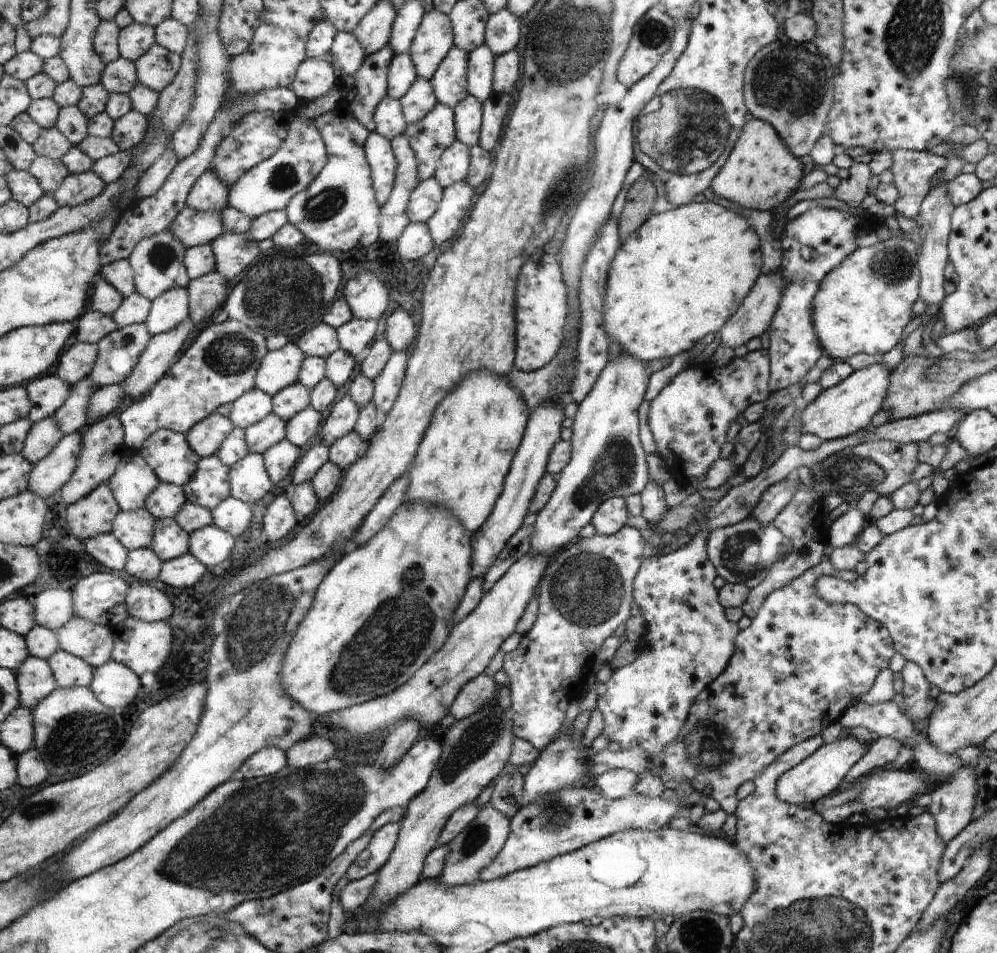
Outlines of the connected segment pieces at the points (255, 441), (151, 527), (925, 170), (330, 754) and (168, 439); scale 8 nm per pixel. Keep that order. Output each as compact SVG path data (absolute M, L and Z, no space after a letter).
M272 412L270 416L266 416L260 422L245 428L245 432L250 452L263 455L268 448L287 436L286 422Z
M148 507L134 511L122 511L115 520L114 534L128 550L152 549L156 537L157 518Z
M892 149L890 152L893 183L899 189L894 208L906 218L916 220L923 200L932 187L931 180L947 166L947 160L930 151Z
M320 735L298 742L285 750L287 765L297 771L334 758L334 744Z
M170 429L156 431L140 450L162 481L186 487L199 471L202 457L191 447L187 435Z

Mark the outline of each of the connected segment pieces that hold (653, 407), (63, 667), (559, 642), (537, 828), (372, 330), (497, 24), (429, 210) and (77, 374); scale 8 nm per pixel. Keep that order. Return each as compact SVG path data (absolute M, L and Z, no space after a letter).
M766 349L749 351L744 357L736 357L727 365L716 365L712 362L705 362L700 366L694 366L689 363L687 367L679 372L664 387L660 393L650 401L647 421L652 431L657 453L666 462L668 471L673 469L683 469L685 476L694 481L689 490L693 499L695 499L695 490L701 486L701 481L705 479L707 472L720 458L722 444L726 442L726 430L732 421L747 410L751 404L761 403L766 400L770 394L770 356Z
M61 649L52 656L50 662L60 687L92 686L96 676L96 668L87 660Z
M624 525L613 535L596 533L588 539L578 537L551 558L538 588L539 611L536 620L532 628L521 636L520 644L506 653L503 659L503 670L509 680L509 710L514 736L529 742L536 750L541 751L554 741L562 728L566 709L585 694L585 684L592 673L599 648L614 635L618 626L631 618L635 576L646 556L646 541L642 531Z
M584 786L555 792L539 801L522 806L511 818L510 838L498 856L480 872L478 880L491 881L522 869L535 867L538 863L547 863L548 860L556 859L560 855L578 851L579 848L606 839L618 831L655 831L668 827L681 807L690 807L706 798L707 795L696 790L687 797L677 795L672 800L666 800L662 796L645 797L636 793L619 799L609 799L597 788Z
M350 319L342 327L336 329L339 337L340 349L357 356L370 346L370 342L374 340L376 334L376 322L374 319Z
M508 8L490 15L486 43L494 56L514 51L520 42L520 19Z
M434 177L419 182L411 192L410 206L407 208L410 222L426 223L439 210L443 189Z
M78 340L60 358L57 374L76 386L91 376L99 360L99 344Z

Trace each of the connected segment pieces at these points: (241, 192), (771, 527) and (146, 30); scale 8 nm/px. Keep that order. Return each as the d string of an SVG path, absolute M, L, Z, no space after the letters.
M298 113L289 123L283 145L270 157L253 166L231 186L230 206L252 219L272 211L285 210L292 197L304 191L320 175L327 164L327 150L321 132L314 121L308 121Z
M752 516L738 524L713 530L709 536L708 556L719 575L728 583L744 584L749 589L758 587L770 574L771 568L793 551L791 540L772 521L759 521Z
M134 22L123 29L120 37L121 52L128 60L137 62L147 55L158 42L157 27Z

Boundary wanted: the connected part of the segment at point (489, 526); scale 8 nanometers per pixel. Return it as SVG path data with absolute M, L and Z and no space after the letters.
M564 400L554 403L546 402L543 406L536 407L529 413L524 438L516 449L508 474L505 476L499 500L496 502L487 522L478 531L471 534L474 548L472 580L484 577L492 564L494 564L498 554L502 552L502 548L506 546L509 538L518 532L518 529L522 527L524 518L530 513L535 492L538 490L543 476L547 473L547 464L550 462L551 452L554 450L555 444L560 440L560 432L562 432L560 428L562 428L562 420L564 420L564 412L562 412L560 403L564 403Z

